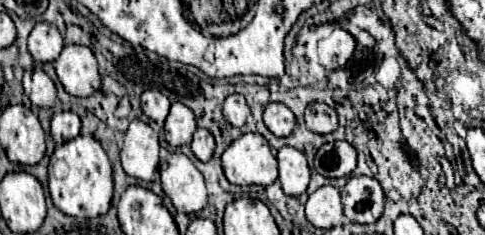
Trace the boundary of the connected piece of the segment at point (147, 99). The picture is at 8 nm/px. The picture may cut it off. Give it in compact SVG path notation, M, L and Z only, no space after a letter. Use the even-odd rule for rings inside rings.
M143 91L143 95L141 95L143 113L159 125L165 121L165 117L169 113L169 105L171 105L169 99L159 91Z

